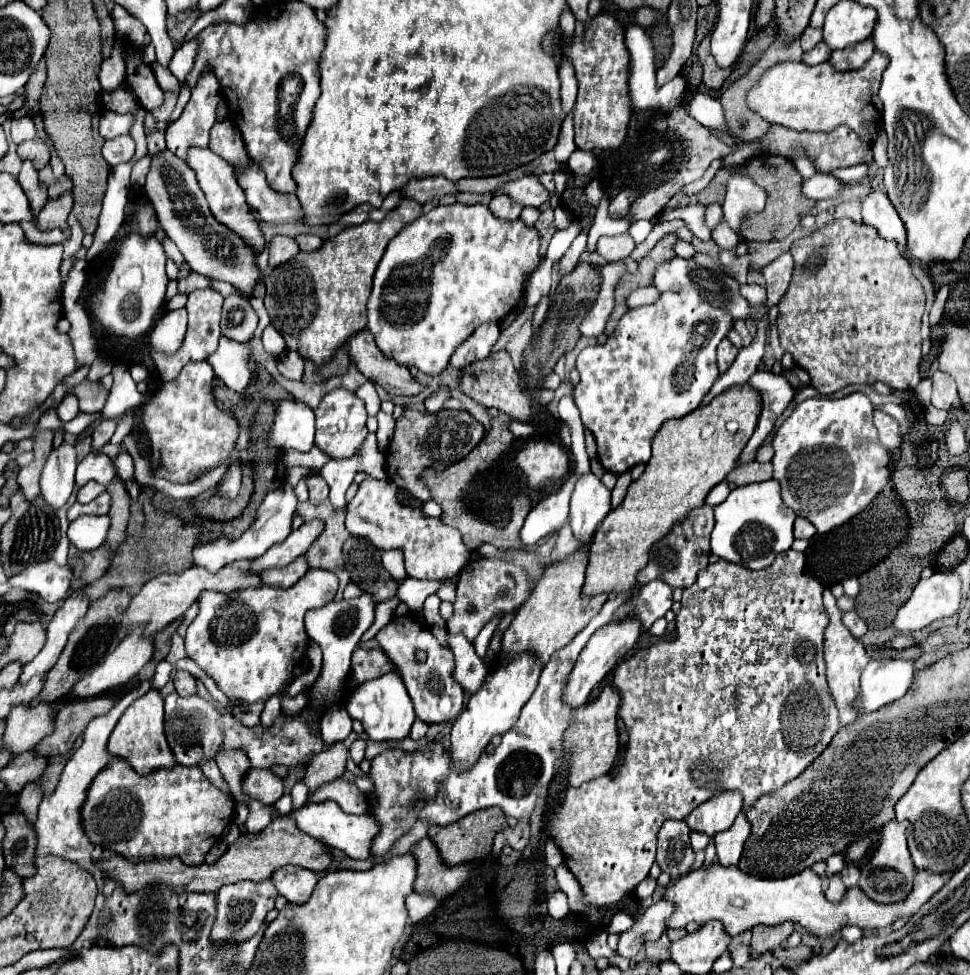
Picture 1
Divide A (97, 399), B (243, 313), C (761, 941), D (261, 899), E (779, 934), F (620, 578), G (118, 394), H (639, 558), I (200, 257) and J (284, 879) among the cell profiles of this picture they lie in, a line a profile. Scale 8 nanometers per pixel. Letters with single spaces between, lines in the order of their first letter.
A
B
C E
D
F H
G
I
J

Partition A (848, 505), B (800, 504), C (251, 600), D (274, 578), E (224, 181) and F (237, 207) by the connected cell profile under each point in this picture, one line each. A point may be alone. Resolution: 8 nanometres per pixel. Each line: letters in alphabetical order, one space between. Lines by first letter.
A B
C
D
E F

